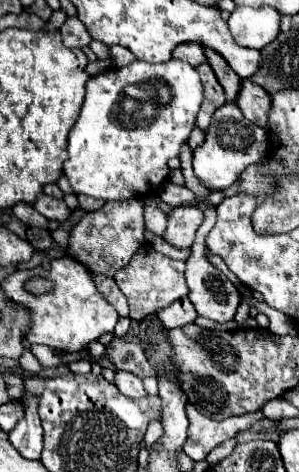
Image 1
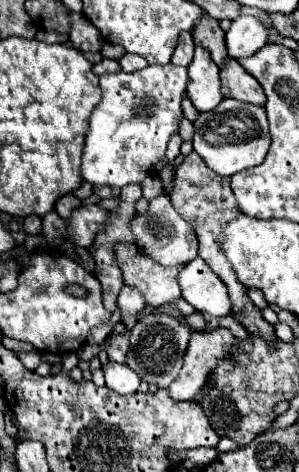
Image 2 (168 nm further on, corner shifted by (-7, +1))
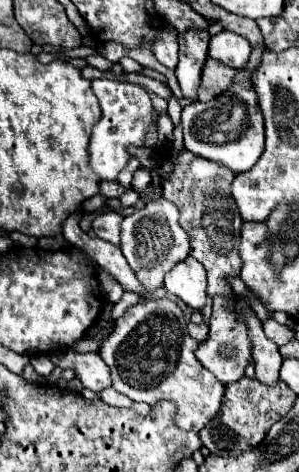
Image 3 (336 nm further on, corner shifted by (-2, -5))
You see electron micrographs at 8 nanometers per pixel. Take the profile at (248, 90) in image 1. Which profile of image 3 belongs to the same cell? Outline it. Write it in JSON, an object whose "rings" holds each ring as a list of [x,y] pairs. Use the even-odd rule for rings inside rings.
{"rings":[[[213,58],[205,60],[203,72],[201,72],[201,84],[199,84],[199,102],[207,102],[211,98],[215,98],[217,94],[225,92],[231,84],[231,80],[235,78],[237,70],[231,70],[219,62],[215,62]]]}

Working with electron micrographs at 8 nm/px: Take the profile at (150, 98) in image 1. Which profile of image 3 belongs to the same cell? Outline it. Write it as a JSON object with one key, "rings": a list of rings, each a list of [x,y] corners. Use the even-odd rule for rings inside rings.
{"rings":[[[99,78],[99,80],[93,80],[93,92],[99,98],[103,116],[101,116],[99,124],[95,124],[93,134],[91,134],[91,142],[89,142],[91,168],[95,170],[99,180],[117,180],[119,170],[123,170],[123,166],[131,158],[127,154],[127,146],[129,144],[137,146],[137,148],[143,146],[145,132],[151,124],[153,106],[147,96],[147,90],[137,84],[129,84],[129,82]]]}

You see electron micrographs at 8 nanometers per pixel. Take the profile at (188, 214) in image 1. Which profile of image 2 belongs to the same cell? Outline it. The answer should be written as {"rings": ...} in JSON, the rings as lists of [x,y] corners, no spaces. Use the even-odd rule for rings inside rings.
{"rings":[[[162,194],[158,198],[154,198],[150,202],[150,206],[148,206],[148,212],[138,214],[132,220],[132,232],[136,236],[136,246],[140,246],[140,252],[144,252],[146,256],[152,256],[152,260],[156,260],[156,262],[160,262],[164,266],[186,264],[198,254],[196,230],[186,218],[182,218],[174,210],[168,194]]]}

